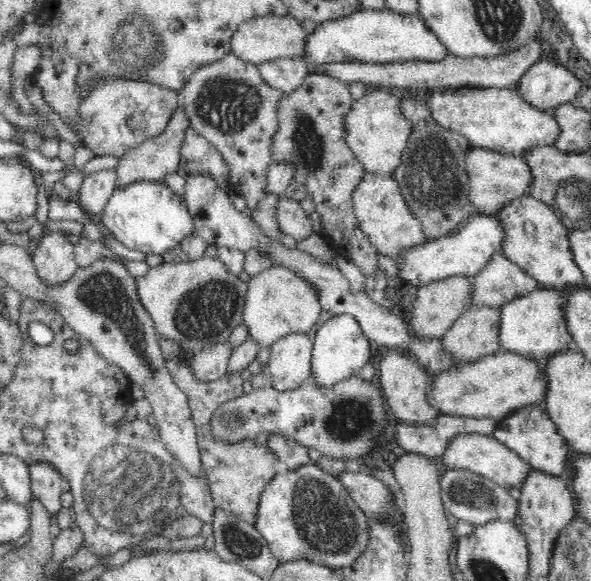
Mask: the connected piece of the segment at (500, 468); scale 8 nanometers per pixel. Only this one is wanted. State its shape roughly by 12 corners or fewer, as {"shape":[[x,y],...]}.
{"shape":[[463,434],[438,460],[507,488],[533,471],[493,435]]}

